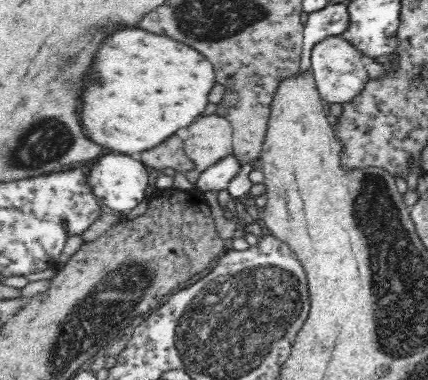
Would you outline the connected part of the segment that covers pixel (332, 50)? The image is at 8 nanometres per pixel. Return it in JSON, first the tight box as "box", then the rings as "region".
{"box":[309,36,370,104],"region":[[[328,36],[311,48],[311,63],[309,67],[313,71],[315,84],[320,94],[320,98],[327,100],[329,103],[344,104],[350,102],[355,96],[365,88],[370,80],[365,68],[367,61],[358,52],[350,41],[342,37]]]}

